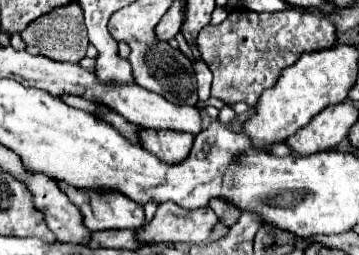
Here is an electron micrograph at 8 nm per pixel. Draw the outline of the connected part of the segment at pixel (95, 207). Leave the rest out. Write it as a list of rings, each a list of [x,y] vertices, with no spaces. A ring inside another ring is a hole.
[[[66,183],[58,185],[82,211],[84,225],[90,231],[136,229],[146,223],[142,207],[132,203],[132,199],[124,199],[124,195],[116,191],[80,191],[76,187],[68,187]]]

